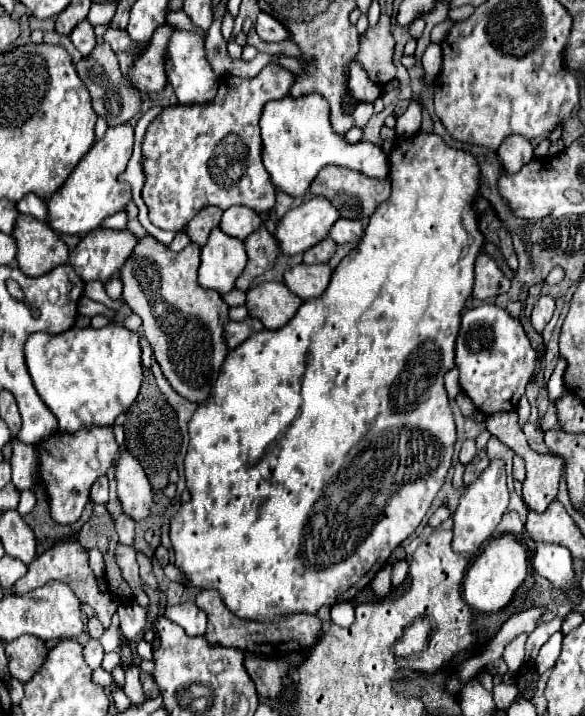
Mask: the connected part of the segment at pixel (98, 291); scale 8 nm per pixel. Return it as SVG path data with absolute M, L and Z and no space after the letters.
M87 282L83 294L95 302L105 304L105 306L111 308L111 310L119 310L121 304L123 304L123 300L111 300L111 298L107 297L104 286L101 286L100 283L102 282Z

